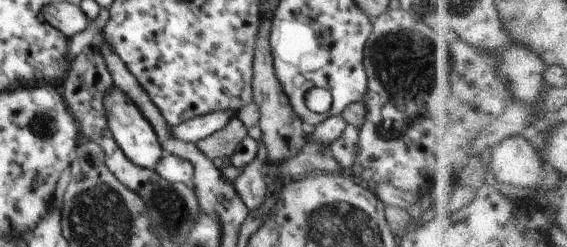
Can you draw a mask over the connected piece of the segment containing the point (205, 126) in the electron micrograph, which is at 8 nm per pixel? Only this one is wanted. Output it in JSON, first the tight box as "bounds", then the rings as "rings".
{"bounds":[172,111,238,143],"rings":[[[212,111],[206,115],[189,119],[177,126],[172,126],[172,135],[180,141],[198,143],[206,137],[210,137],[216,131],[224,129],[229,123],[237,117],[238,111]]]}

